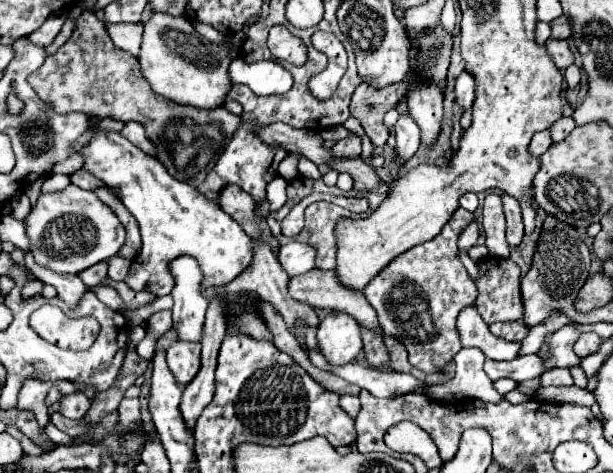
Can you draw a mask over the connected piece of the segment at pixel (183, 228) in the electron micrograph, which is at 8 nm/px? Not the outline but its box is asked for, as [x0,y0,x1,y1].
[80,131,254,297]

